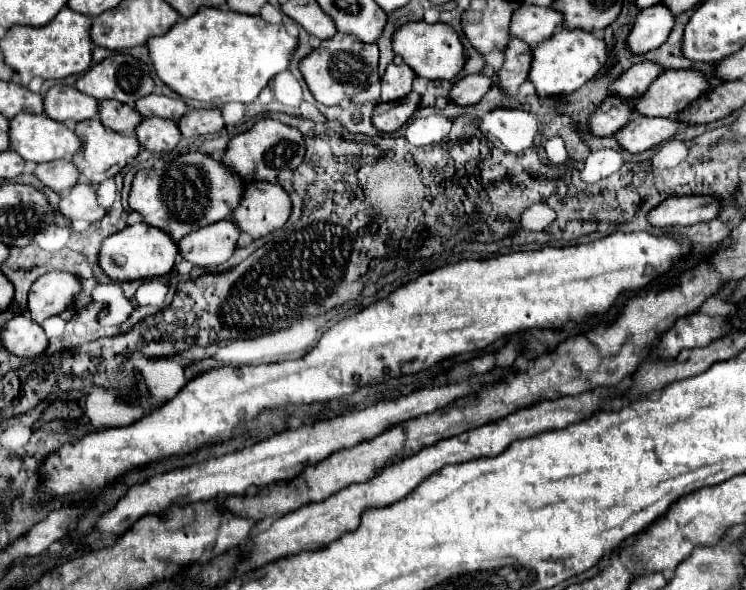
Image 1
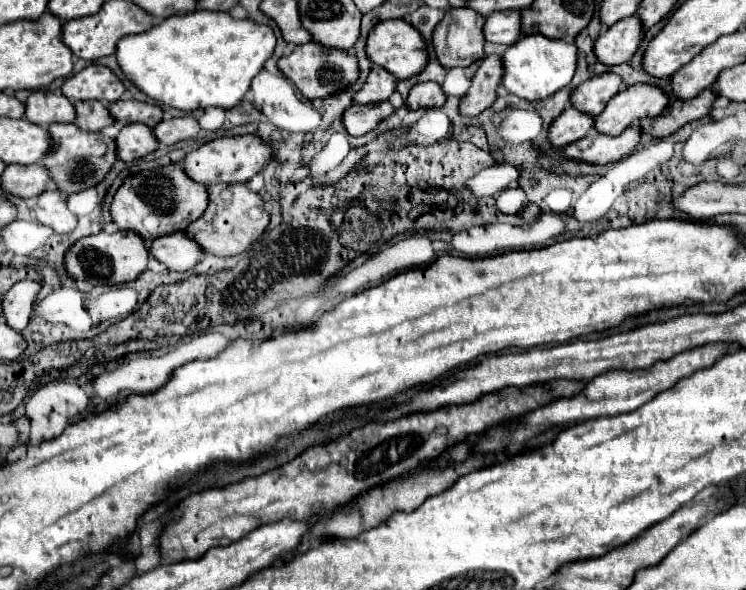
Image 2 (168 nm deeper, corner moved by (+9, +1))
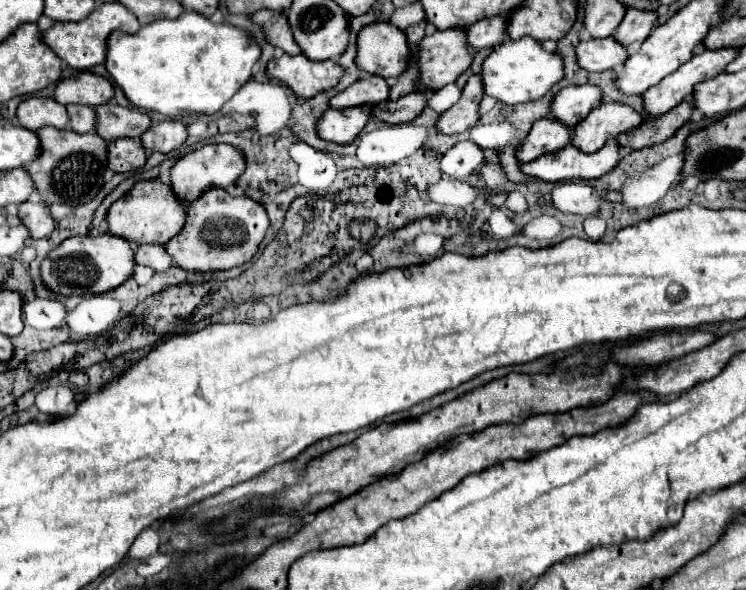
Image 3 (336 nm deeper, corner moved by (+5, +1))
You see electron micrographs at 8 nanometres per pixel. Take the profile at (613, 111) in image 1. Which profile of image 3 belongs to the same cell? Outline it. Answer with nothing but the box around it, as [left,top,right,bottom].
[516,119,572,163]

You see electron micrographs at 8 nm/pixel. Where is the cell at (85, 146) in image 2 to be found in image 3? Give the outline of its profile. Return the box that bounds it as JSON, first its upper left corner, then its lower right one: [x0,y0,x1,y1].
[26,127,106,207]

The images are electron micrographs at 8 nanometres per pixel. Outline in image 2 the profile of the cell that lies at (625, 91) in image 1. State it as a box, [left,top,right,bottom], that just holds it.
[570,73,624,117]

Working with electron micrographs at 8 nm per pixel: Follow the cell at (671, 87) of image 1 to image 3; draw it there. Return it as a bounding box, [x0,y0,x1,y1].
[572,103,642,153]

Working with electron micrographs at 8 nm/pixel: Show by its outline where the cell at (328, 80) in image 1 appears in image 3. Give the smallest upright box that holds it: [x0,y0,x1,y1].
[266,55,344,99]

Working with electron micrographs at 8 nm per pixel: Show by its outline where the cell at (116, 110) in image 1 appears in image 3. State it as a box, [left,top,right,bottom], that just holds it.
[66,105,94,133]

